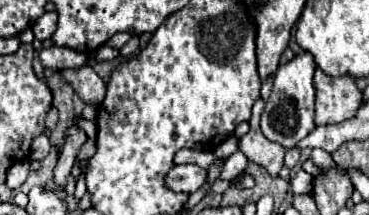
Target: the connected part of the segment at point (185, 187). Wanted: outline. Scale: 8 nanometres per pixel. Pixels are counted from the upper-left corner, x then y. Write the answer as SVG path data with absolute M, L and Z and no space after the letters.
M193 163L175 165L165 175L165 183L167 183L167 189L175 193L195 193L205 183L205 177L207 177L207 171L203 167L195 167Z

